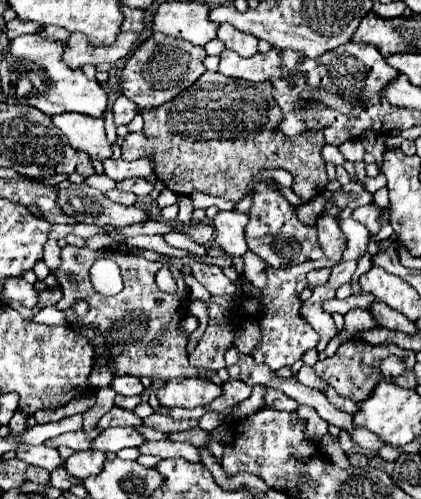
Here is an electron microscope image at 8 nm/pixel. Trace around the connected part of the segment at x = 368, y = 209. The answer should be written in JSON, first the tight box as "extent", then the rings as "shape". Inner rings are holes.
{"extent":[352,205,390,235],"shape":[[[366,205],[366,207],[360,207],[352,213],[354,219],[358,219],[360,223],[366,225],[366,229],[370,231],[370,235],[376,235],[384,223],[390,221],[390,215],[388,215],[388,207],[386,209],[380,209],[378,205]]]}

